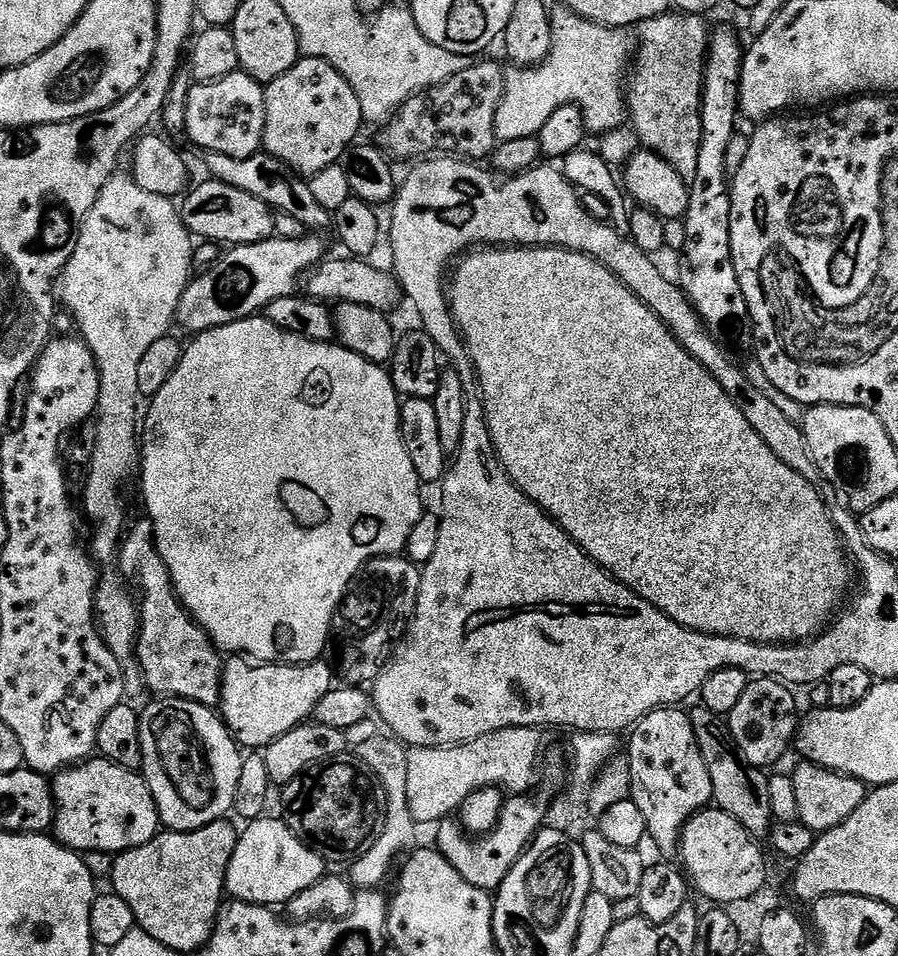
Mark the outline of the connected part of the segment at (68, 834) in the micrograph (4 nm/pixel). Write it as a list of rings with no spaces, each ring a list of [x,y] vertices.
[[[89,758],[55,773],[51,786],[52,796],[56,800],[55,839],[74,852],[102,851],[119,854],[150,842],[161,831],[156,803],[150,794],[148,783],[139,771],[111,764],[103,758]]]

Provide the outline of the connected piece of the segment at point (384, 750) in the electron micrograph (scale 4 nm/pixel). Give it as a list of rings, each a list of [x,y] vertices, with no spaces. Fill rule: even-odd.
[[[383,734],[384,736],[370,736],[360,741],[356,746],[357,761],[373,776],[381,790],[384,805],[382,808],[381,825],[377,831],[376,839],[372,841],[371,847],[366,854],[349,865],[349,881],[363,891],[379,889],[384,878],[388,874],[390,866],[396,858],[405,855],[416,845],[416,831],[418,825],[410,814],[409,804],[406,802],[406,785],[408,761],[407,747],[395,737]]]

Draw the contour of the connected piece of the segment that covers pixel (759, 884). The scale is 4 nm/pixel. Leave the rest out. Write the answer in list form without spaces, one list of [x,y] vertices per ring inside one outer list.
[[[709,806],[686,822],[680,835],[679,863],[686,873],[687,883],[712,900],[708,902],[732,906],[728,904],[740,904],[758,895],[768,880],[768,864],[763,850],[756,844],[759,844],[757,837],[750,835],[738,818],[730,818],[721,808]]]

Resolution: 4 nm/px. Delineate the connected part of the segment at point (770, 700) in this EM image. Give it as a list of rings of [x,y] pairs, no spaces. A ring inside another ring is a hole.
[[[767,678],[749,679],[742,698],[738,698],[738,706],[726,717],[726,727],[729,736],[736,744],[736,750],[748,764],[761,770],[768,770],[771,764],[776,764],[788,748],[793,747],[798,715],[796,716],[796,700],[792,697],[793,689],[778,680]]]

